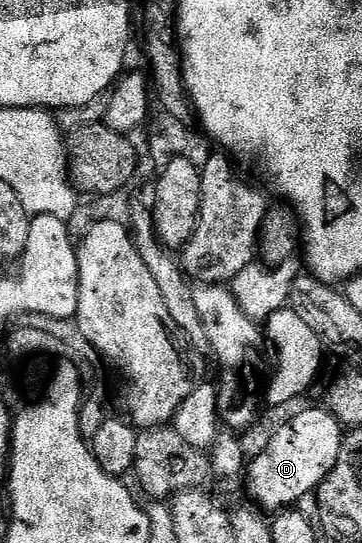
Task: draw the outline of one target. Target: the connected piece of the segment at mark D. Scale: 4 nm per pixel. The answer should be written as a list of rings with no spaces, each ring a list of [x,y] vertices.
[[[325,407],[301,410],[288,425],[281,426],[272,435],[271,442],[252,461],[250,458],[245,469],[250,500],[264,511],[283,511],[298,506],[298,501],[310,493],[312,496],[333,471],[344,436],[344,426]]]

